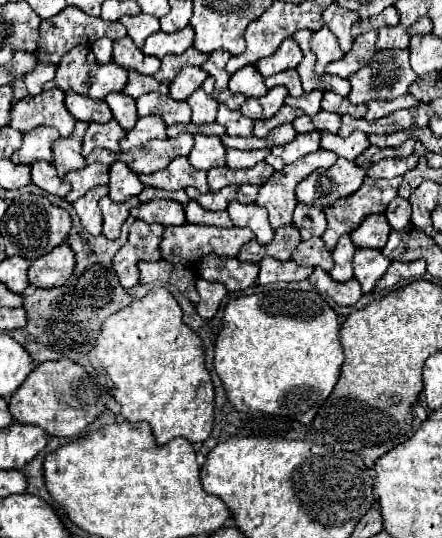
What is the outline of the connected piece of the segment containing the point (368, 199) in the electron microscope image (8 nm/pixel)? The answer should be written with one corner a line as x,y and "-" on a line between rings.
365,177
363,185
347,195
335,201
335,205
327,207
327,231
323,235
323,241
329,251
333,251
337,239
345,233
351,233
361,225
361,221
371,213
385,213
391,199
397,197
397,189
401,185
401,177
393,179
371,179

